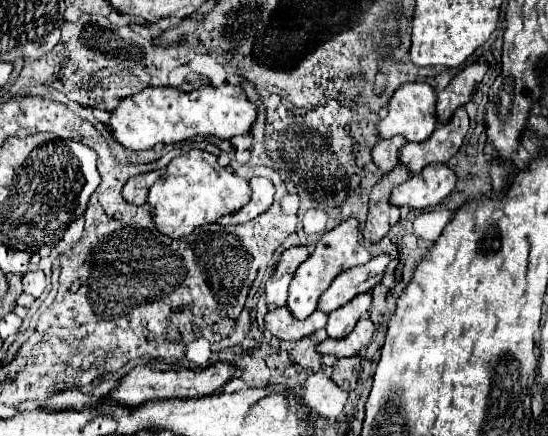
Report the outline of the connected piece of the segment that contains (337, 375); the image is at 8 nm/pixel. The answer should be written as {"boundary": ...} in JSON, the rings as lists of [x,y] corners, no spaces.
{"boundary":[[[347,357],[347,359],[337,359],[337,363],[333,365],[333,375],[331,379],[345,391],[353,391],[357,385],[361,373],[361,357]]]}

